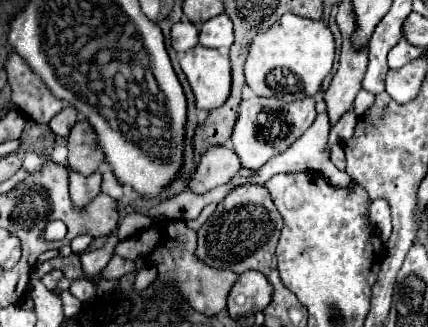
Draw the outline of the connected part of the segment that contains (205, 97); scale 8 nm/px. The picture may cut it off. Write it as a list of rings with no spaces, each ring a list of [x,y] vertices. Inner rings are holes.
[[[196,45],[180,57],[180,67],[186,73],[196,95],[198,109],[216,109],[230,95],[230,61],[220,51]]]

